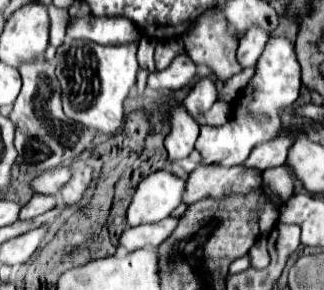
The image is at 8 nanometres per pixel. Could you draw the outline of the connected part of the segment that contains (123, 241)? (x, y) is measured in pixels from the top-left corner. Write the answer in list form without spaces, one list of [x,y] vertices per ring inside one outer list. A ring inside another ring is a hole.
[[[167,217],[159,223],[143,225],[143,227],[129,227],[119,237],[119,247],[125,251],[137,251],[143,247],[159,247],[175,229],[177,217]]]

